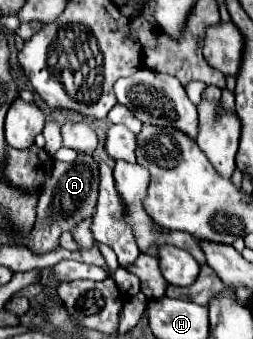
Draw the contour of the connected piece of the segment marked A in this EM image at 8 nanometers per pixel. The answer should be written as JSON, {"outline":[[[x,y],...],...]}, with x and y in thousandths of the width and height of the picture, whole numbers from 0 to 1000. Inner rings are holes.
{"outline":[[[312,454],[296,478],[209,478],[202,525],[186,531],[186,549],[170,549],[154,602],[146,602],[146,649],[138,667],[107,702],[107,732],[138,749],[202,743],[233,726],[233,690],[281,684],[304,655],[368,637],[375,602],[383,602],[383,566],[391,566],[391,490],[368,466],[344,454]]]}

